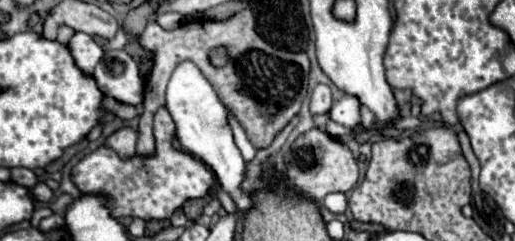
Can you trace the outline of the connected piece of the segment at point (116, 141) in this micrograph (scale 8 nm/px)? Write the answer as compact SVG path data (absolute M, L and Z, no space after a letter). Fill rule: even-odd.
M123 127L117 133L113 133L111 137L107 137L103 145L111 147L113 151L119 151L119 155L123 155L123 159L129 159L131 155L135 155L137 131L131 127Z

